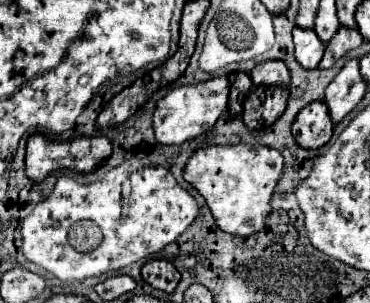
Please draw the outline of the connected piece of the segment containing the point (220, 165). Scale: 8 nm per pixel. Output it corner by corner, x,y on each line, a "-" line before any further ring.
212,145
198,149
184,169
184,179
206,199
218,227
226,233
238,237
250,237
266,227
266,219
270,215
270,201
272,193
284,175
284,159
276,149
262,147
262,145

